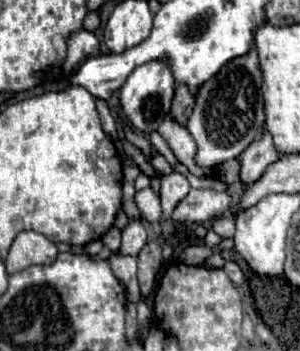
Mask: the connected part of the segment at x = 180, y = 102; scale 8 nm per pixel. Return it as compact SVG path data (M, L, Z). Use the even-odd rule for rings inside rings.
M179 84L177 90L175 90L175 98L173 98L173 106L171 106L171 116L177 122L187 124L187 120L191 116L191 110L193 110L193 104L195 104L195 94L189 90L187 84Z

